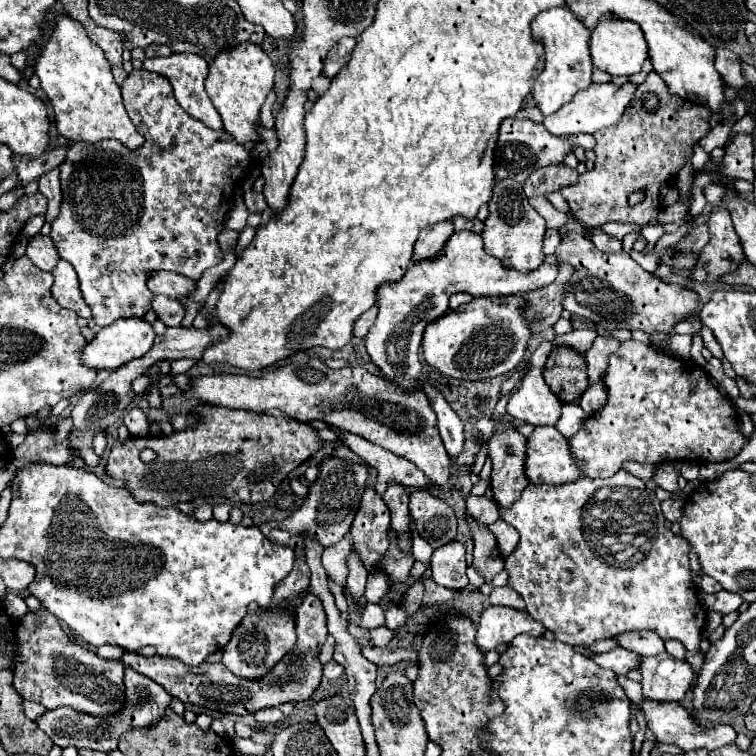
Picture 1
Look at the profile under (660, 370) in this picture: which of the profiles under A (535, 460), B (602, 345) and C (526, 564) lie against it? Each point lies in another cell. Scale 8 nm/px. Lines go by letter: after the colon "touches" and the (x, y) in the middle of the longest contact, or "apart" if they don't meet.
A: touches (574, 457)
B: touches (608, 361)
C: touches (601, 477)

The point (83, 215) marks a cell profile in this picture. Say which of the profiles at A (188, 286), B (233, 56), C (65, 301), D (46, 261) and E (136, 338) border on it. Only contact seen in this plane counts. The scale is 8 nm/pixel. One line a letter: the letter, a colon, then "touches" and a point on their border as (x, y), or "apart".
A: touches (166, 270)
B: touches (233, 138)
C: touches (79, 286)
D: touches (55, 246)
E: touches (122, 318)

